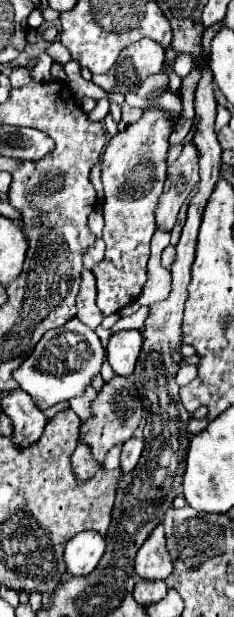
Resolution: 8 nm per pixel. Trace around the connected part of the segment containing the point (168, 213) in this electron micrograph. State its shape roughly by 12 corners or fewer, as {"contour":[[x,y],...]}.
{"contour":[[185,144],[169,166],[155,228],[173,230],[199,182],[197,148]]}

